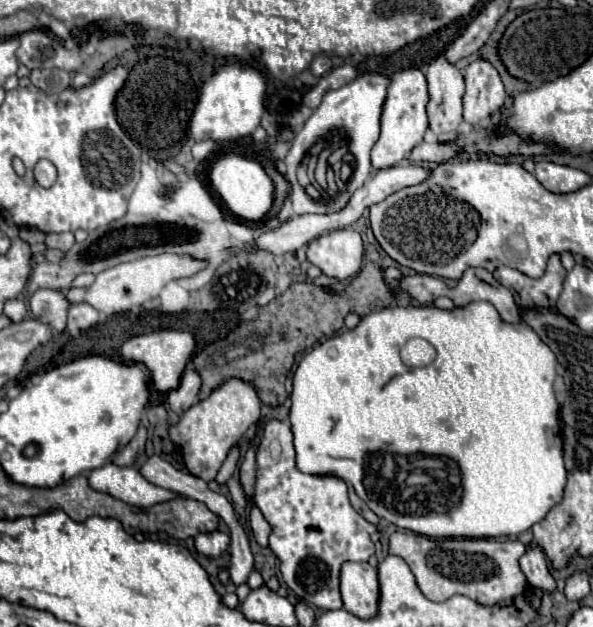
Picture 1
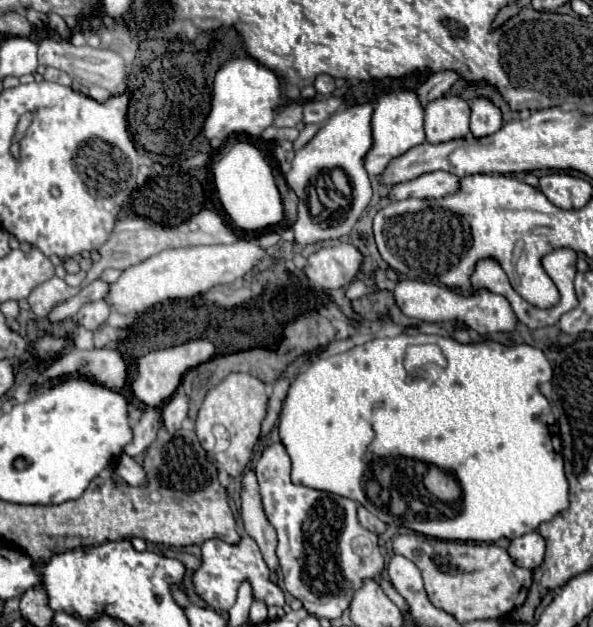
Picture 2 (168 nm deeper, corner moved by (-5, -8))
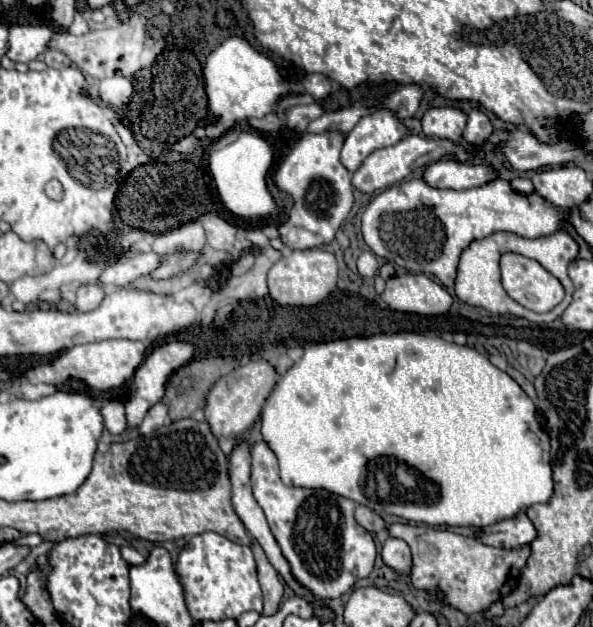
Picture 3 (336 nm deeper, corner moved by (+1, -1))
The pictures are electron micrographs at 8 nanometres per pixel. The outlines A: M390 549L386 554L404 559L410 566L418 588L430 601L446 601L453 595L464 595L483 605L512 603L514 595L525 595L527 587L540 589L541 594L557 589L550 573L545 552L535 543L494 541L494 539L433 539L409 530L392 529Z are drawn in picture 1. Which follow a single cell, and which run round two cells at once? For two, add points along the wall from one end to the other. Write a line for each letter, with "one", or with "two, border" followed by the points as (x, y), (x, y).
A: two, border (528, 543), (525, 552), (518, 561), (528, 585)

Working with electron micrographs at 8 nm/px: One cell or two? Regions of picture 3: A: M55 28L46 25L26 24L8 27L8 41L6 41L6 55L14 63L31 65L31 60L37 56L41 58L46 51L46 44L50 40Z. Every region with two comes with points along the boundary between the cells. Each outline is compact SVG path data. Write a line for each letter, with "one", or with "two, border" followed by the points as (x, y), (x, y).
A: one

